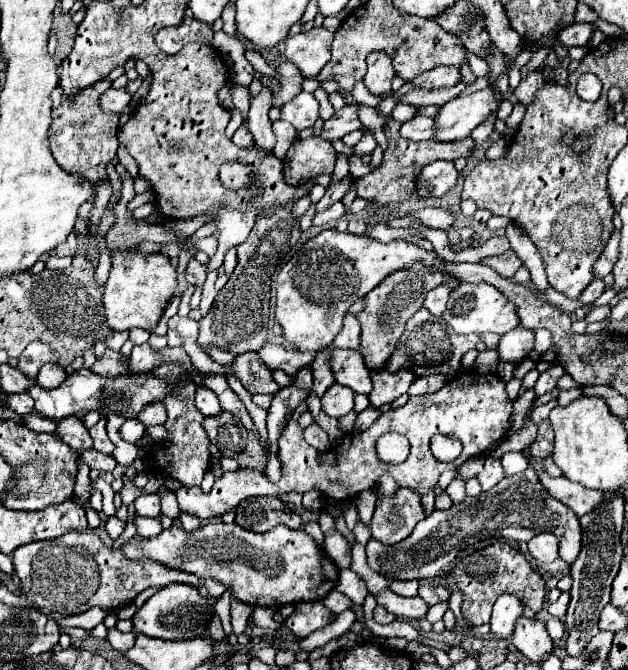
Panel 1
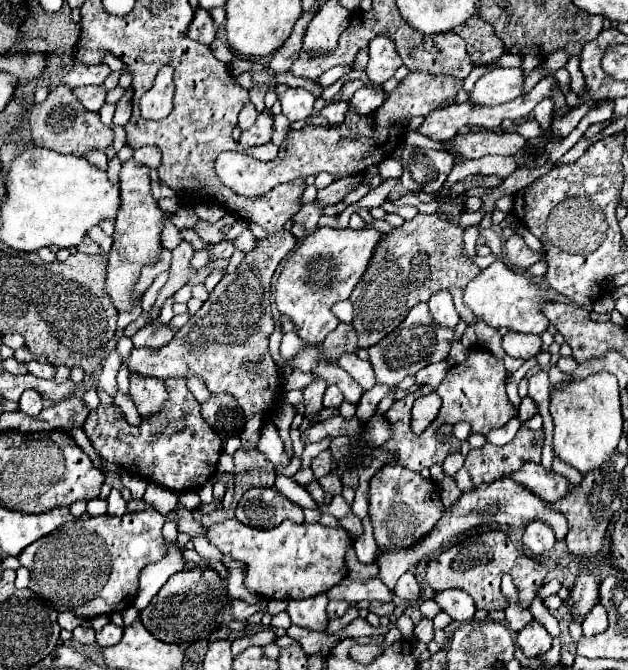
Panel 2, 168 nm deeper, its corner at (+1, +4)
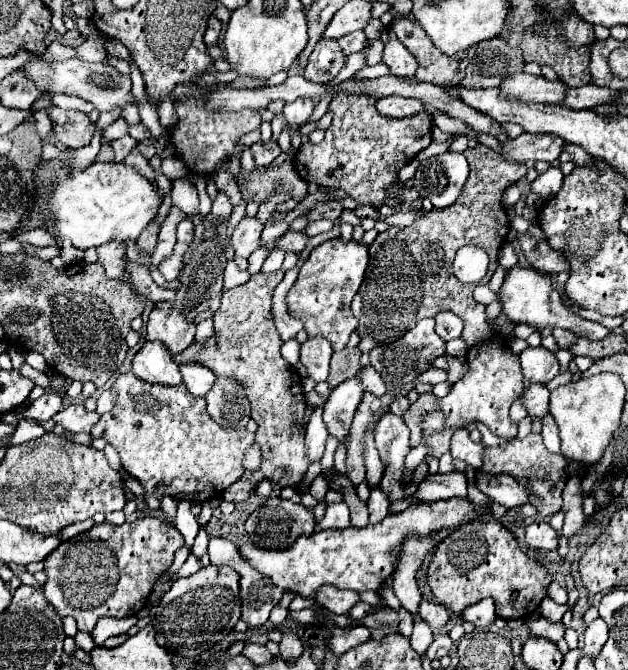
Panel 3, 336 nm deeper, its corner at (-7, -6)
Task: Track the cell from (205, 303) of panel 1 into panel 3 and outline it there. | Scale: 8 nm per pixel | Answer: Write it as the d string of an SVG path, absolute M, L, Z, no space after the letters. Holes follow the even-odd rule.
M242 218L232 234L232 246L236 256L248 258L260 246L260 232L262 224L256 218Z

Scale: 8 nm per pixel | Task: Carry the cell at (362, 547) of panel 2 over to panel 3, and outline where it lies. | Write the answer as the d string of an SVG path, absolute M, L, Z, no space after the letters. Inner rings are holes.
M380 490L372 492L366 504L368 504L368 510L370 510L370 524L382 522L390 514L388 512L388 500L386 500L386 496Z

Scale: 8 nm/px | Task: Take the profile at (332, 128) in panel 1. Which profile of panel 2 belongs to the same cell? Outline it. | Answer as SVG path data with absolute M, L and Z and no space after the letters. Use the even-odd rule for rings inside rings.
M360 88L356 90L356 94L352 96L350 104L354 106L354 110L358 114L370 114L374 112L376 108L380 108L384 104L384 98L388 98L388 94L380 88L380 90L374 90L374 88Z

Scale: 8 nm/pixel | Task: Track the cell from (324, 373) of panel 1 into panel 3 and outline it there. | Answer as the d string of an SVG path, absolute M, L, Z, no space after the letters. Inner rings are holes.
M316 406L312 410L308 426L306 426L306 448L308 448L310 462L322 458L324 446L326 446L326 440L328 440L328 428L322 420L322 412L324 412L324 408Z

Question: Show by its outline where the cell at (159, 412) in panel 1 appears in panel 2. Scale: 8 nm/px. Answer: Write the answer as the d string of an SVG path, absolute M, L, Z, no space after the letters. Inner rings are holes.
M132 374L130 396L140 414L152 414L168 398L168 392L162 378L140 378L140 374Z

